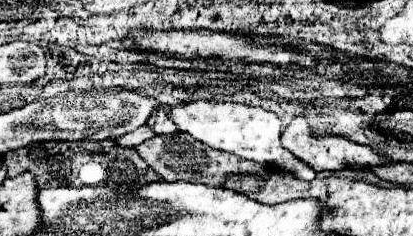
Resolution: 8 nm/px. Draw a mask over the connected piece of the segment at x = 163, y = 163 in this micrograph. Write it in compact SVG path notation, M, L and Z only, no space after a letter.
M175 133L175 135L155 135L153 139L141 143L137 147L143 161L165 181L191 181L191 183L203 183L209 187L225 187L227 179L237 179L239 175L253 175L261 181L271 177L277 169L269 163L253 163L247 159L237 159L237 155L229 155L227 151L217 151L205 147L205 143L195 141L191 135Z

